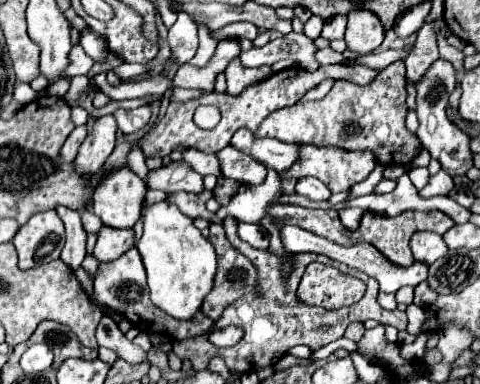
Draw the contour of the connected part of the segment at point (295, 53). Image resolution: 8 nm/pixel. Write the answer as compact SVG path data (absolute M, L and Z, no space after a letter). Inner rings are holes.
M291 31L287 35L281 35L273 41L269 41L263 47L253 47L249 51L243 51L239 57L245 67L273 65L279 59L293 59L293 61L299 61L303 69L314 72L319 68L319 63L313 59L315 49L317 47L313 45L313 41L307 35Z

